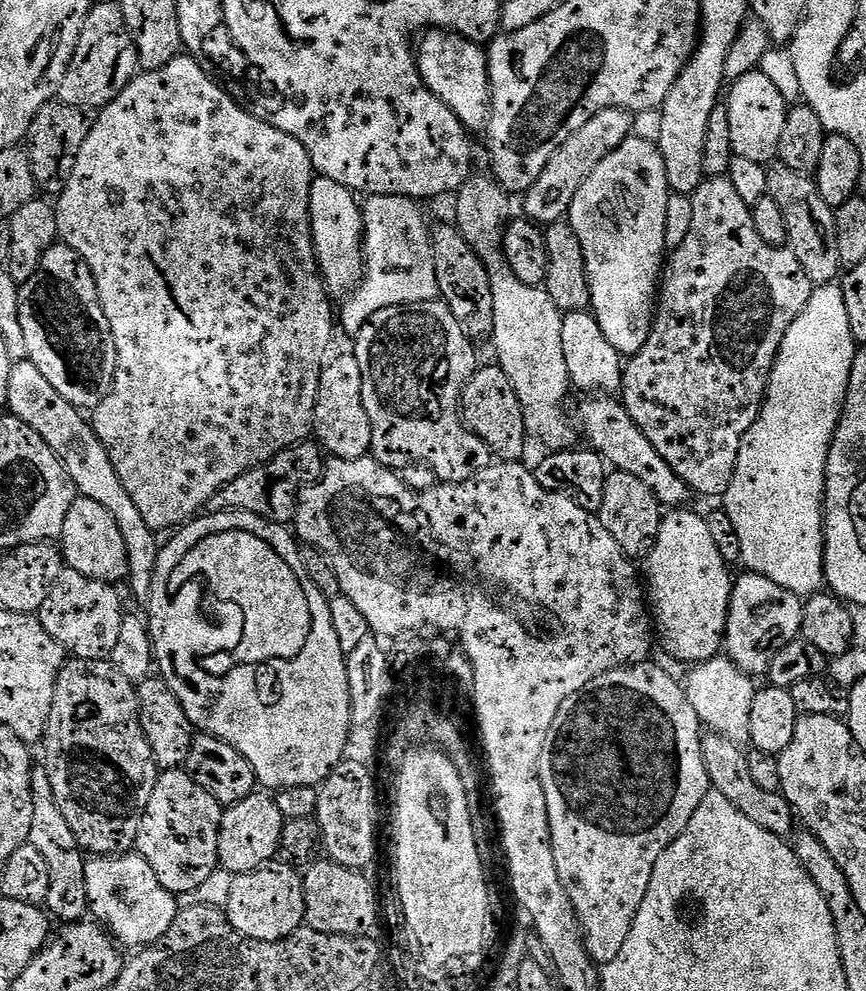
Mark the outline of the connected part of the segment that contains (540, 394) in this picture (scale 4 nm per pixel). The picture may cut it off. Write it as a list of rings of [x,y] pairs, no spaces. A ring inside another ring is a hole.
[[[494,262],[488,264],[488,277],[492,280],[492,297],[494,298],[494,318],[492,319],[492,331],[490,341],[496,347],[498,366],[510,378],[510,386],[514,386],[514,394],[518,394],[518,402],[522,406],[524,415],[524,430],[529,437],[541,440],[545,444],[545,449],[553,452],[562,452],[573,447],[572,444],[578,440],[578,432],[568,421],[568,416],[564,413],[564,408],[560,403],[567,398],[570,393],[570,381],[566,370],[566,358],[562,358],[562,332],[560,322],[562,313],[558,306],[550,298],[547,288],[541,286],[526,286],[512,273],[507,263]]]

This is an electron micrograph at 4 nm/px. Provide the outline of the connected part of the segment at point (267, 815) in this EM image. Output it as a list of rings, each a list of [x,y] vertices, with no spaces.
[[[257,790],[242,802],[224,808],[218,838],[219,867],[234,876],[267,865],[280,851],[280,839],[285,818],[278,810],[275,799],[267,791]]]

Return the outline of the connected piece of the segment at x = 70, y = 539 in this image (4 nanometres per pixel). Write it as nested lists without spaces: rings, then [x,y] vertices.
[[[80,496],[73,502],[66,514],[59,543],[64,544],[63,563],[78,574],[105,582],[123,581],[127,577],[128,560],[122,542],[122,532],[118,530],[118,522],[114,522],[110,510],[98,506],[98,502],[85,496]]]

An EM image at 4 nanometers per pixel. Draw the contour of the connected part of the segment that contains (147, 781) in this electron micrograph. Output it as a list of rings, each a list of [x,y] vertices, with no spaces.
[[[69,659],[64,667],[60,669],[60,675],[56,677],[56,689],[54,690],[54,698],[48,715],[48,725],[44,731],[42,741],[43,748],[44,760],[42,760],[42,767],[50,778],[50,790],[54,790],[58,810],[62,810],[62,818],[66,818],[66,822],[70,822],[70,830],[74,830],[74,838],[79,842],[81,849],[96,858],[131,853],[136,847],[136,835],[140,829],[140,820],[144,817],[144,804],[148,800],[148,795],[154,790],[158,775],[154,754],[150,750],[150,742],[146,742],[146,734],[140,725],[140,709],[133,681],[122,678],[122,674],[118,674],[118,670],[114,670],[114,666],[107,659]]]

